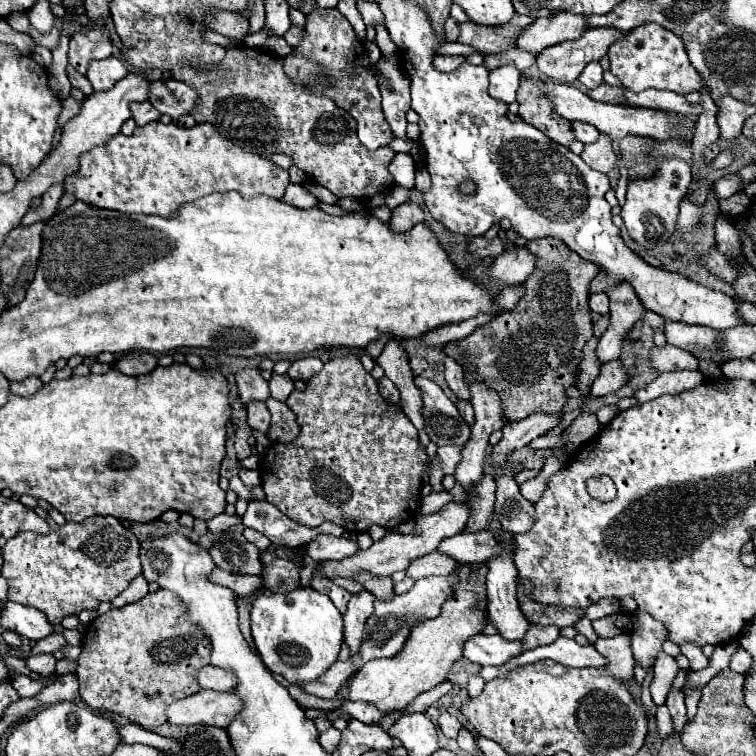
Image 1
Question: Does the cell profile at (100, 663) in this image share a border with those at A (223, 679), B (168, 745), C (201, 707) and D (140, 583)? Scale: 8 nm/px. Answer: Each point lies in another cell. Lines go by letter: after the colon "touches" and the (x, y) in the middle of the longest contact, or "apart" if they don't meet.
A: touches (198, 673)
B: touches (139, 725)
C: touches (178, 699)
D: touches (132, 602)

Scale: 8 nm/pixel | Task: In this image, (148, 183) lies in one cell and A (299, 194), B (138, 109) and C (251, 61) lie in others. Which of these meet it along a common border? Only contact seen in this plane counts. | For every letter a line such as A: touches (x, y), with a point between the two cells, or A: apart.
A: touches (284, 191)
B: touches (148, 123)
C: touches (233, 142)

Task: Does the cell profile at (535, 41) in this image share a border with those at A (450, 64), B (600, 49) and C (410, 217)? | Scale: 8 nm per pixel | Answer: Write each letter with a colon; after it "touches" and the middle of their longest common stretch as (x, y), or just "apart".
A: apart
B: touches (564, 41)
C: apart

